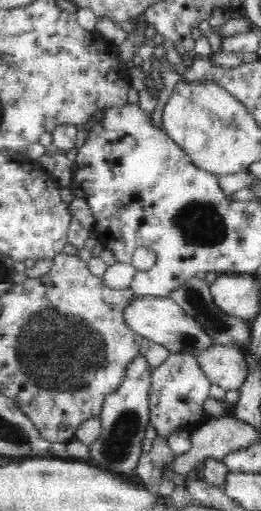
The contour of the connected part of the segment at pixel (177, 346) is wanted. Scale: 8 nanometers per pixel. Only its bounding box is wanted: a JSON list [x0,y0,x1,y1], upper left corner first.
[124,296,211,356]

